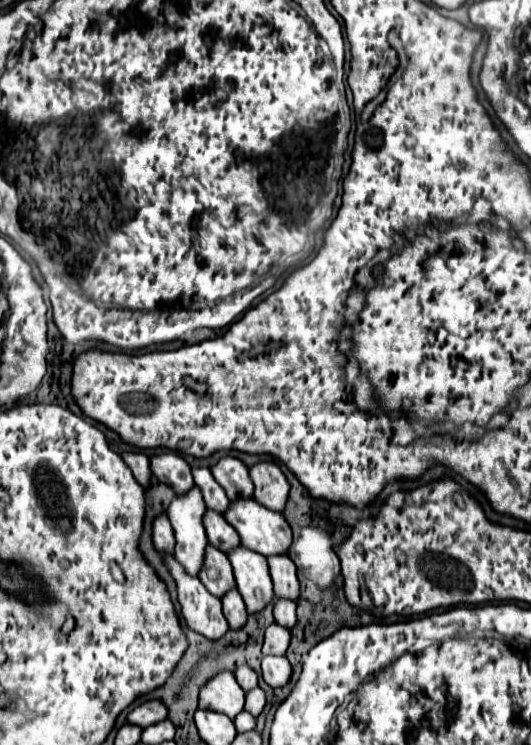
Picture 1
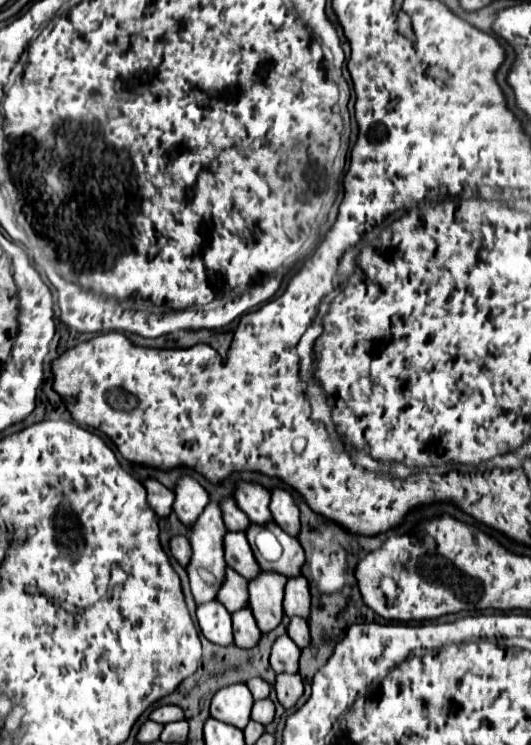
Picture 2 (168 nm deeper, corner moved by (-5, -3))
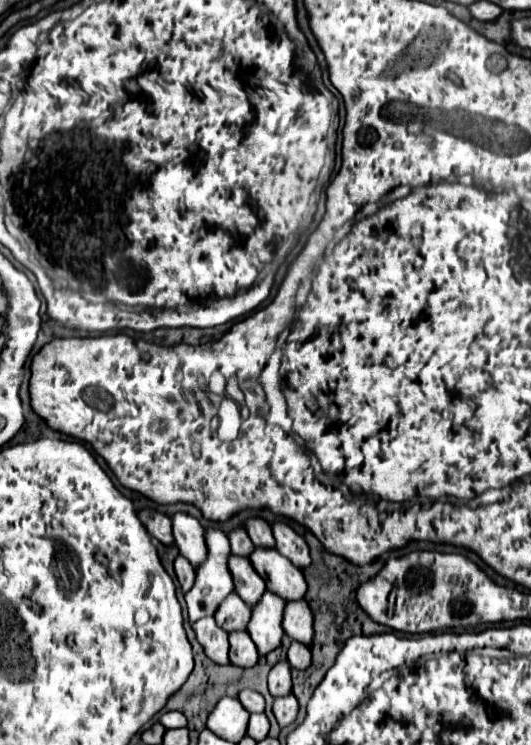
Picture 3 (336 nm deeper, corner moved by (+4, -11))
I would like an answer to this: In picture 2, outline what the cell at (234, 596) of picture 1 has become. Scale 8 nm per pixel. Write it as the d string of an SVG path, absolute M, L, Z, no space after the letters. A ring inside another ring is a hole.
M249 608L233 612L233 634L235 646L239 648L253 648L261 638L261 630L255 624L255 618Z

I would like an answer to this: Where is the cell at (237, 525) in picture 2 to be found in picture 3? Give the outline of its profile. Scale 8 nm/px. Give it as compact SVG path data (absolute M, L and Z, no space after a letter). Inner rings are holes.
M234 528L234 530L228 534L228 540L230 540L230 546L232 546L232 554L250 556L250 552L254 550L254 544L252 544L252 540L248 538L248 534L246 534L244 528Z

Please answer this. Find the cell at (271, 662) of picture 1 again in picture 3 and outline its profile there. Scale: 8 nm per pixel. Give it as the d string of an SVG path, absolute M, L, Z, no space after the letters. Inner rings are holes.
M288 694L288 696L274 698L272 712L274 712L274 716L276 716L280 726L288 726L290 722L294 722L294 718L298 714L298 700L296 700L296 696Z

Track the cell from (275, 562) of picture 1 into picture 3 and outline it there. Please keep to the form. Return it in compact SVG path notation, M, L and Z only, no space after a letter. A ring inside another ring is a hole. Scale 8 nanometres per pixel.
M290 600L290 602L286 602L282 628L296 642L302 642L302 644L312 642L312 636L314 636L312 612L310 612L306 600Z

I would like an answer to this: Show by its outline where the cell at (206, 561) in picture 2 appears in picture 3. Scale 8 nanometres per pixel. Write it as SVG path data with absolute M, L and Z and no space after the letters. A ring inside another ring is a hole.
M206 528L204 532L204 540L206 540L206 548L208 548L208 556L206 560L196 568L196 582L190 588L190 592L186 592L186 604L188 604L188 616L190 622L196 622L204 616L212 616L218 608L218 604L234 590L232 584L232 576L228 572L226 560L230 556L230 544L226 534L220 528Z

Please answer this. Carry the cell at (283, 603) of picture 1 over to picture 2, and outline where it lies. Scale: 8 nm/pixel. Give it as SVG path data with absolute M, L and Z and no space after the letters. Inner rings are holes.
M291 618L289 622L289 628L287 628L287 634L289 638L299 646L299 648L305 648L311 644L311 636L309 636L309 626L303 618Z

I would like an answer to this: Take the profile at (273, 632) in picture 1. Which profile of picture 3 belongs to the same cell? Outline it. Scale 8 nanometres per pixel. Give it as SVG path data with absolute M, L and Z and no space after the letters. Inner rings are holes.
M278 662L270 674L268 674L268 688L270 694L276 696L286 696L292 692L292 682L290 682L290 664L288 662Z

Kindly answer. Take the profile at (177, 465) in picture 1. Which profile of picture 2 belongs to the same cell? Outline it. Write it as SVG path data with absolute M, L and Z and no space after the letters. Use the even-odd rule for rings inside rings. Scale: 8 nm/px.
M183 476L175 488L175 504L173 504L173 510L177 514L177 518L187 526L191 528L191 524L195 524L195 520L199 518L199 514L203 512L203 508L207 506L209 502L209 496L205 492L205 488L189 478L189 476Z

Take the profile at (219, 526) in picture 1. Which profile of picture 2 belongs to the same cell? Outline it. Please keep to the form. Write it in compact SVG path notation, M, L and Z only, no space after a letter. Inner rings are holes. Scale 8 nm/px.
M229 532L225 536L225 560L235 572L243 574L247 580L253 580L261 572L243 532Z

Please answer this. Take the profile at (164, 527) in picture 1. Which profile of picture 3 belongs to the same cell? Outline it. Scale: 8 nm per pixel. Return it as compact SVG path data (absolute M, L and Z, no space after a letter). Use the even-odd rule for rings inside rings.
M176 556L176 560L174 560L174 572L178 576L178 582L180 582L182 590L188 592L192 588L192 584L194 584L194 578L196 578L194 566L184 556Z

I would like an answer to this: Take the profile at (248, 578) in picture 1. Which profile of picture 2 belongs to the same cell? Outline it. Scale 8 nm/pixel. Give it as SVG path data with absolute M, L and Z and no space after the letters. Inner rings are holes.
M261 572L249 582L249 608L263 634L277 628L283 620L285 584L287 578L277 572Z

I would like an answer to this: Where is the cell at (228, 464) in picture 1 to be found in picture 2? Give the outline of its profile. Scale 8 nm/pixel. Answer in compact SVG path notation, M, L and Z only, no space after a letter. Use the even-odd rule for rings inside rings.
M239 482L235 500L237 500L237 506L249 516L249 520L253 524L263 526L267 522L273 522L273 516L269 510L271 494L267 488L259 486L259 484L251 484L251 482Z

